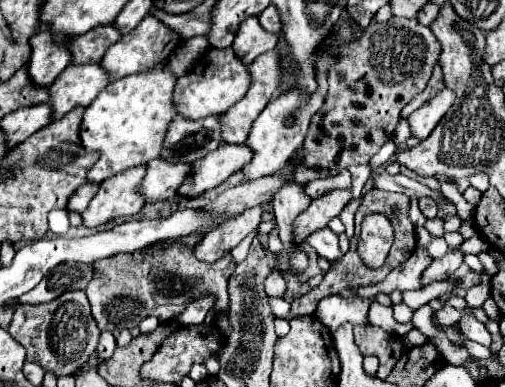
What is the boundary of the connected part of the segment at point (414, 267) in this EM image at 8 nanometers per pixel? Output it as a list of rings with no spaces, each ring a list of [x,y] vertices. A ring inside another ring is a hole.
[[[416,250],[406,262],[402,262],[396,270],[388,274],[388,278],[380,284],[366,286],[366,288],[356,288],[360,298],[374,298],[378,292],[394,292],[394,290],[422,290],[422,274],[430,266],[432,258],[428,256],[426,250]]]

